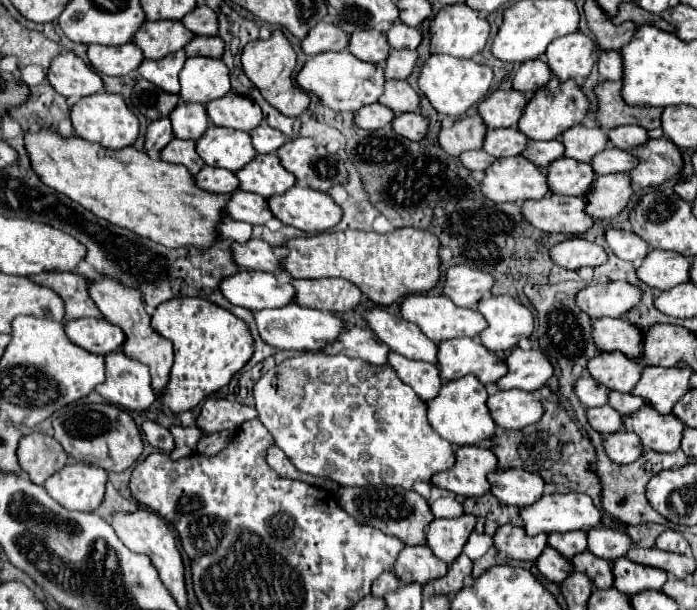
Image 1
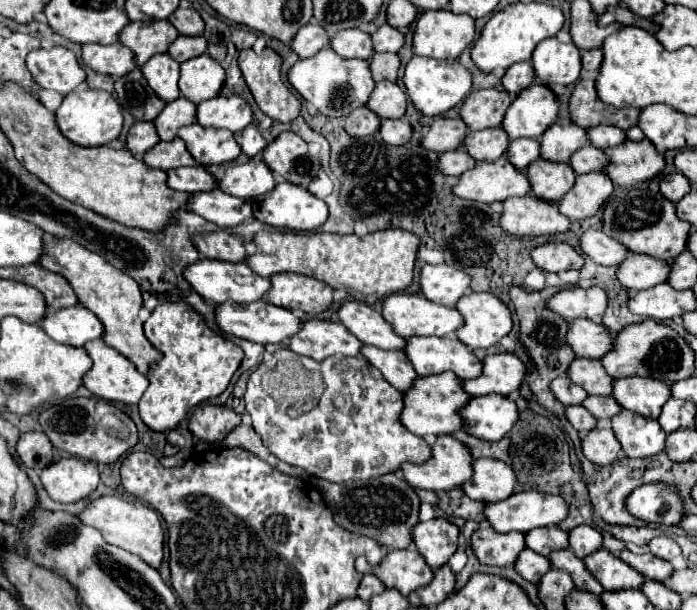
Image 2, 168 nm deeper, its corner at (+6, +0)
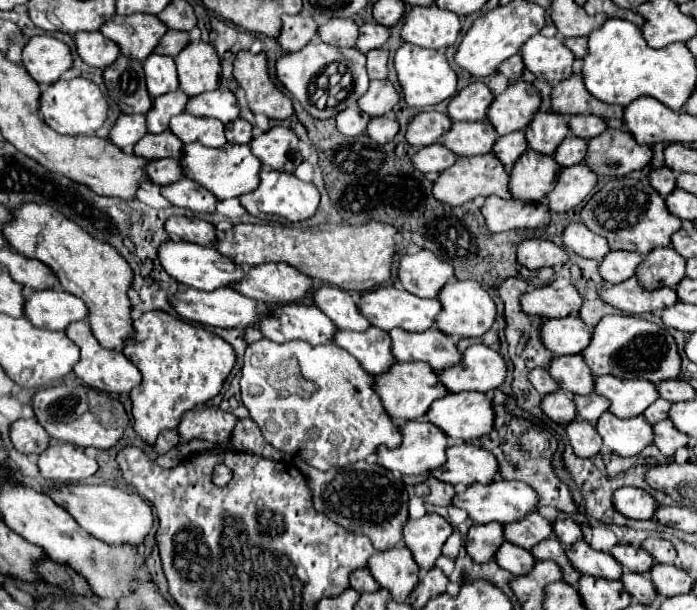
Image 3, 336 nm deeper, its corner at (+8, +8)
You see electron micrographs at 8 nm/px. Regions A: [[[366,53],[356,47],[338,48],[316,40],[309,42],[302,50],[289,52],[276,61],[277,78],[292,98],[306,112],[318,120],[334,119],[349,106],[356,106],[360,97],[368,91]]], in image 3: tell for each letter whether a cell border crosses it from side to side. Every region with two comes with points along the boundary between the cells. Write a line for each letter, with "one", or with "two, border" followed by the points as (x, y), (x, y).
A: one

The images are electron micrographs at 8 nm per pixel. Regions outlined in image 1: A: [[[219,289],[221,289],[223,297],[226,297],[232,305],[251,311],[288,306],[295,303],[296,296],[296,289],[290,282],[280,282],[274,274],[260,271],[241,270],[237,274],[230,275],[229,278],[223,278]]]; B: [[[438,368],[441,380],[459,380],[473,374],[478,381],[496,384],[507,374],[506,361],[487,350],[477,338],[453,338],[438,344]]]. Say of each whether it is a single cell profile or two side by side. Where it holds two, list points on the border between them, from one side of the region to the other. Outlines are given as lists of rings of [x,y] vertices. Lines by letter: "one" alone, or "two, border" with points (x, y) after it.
A: one
B: one

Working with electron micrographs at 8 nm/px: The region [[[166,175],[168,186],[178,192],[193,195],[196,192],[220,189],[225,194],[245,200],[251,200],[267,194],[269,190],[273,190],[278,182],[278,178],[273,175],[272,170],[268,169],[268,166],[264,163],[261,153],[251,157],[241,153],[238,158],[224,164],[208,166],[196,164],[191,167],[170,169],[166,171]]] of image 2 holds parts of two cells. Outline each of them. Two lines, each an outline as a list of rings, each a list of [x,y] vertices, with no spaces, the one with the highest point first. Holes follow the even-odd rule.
[[[241,153],[238,158],[230,162],[205,166],[205,170],[216,180],[216,189],[220,189],[225,194],[235,198],[243,198],[245,200],[251,200],[267,194],[269,190],[273,190],[278,182],[278,178],[273,175],[272,170],[268,169],[268,166],[264,163],[261,153],[251,157]]]
[[[196,164],[166,171],[167,184],[172,190],[193,195],[196,192],[216,189],[216,180],[205,170],[205,166]]]

